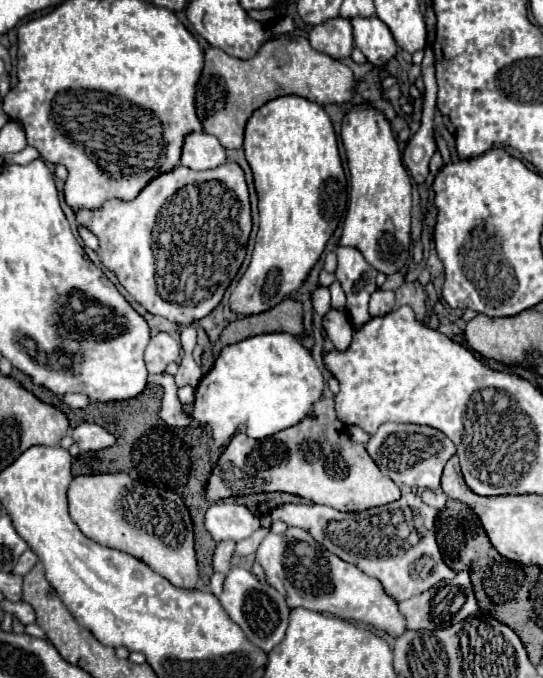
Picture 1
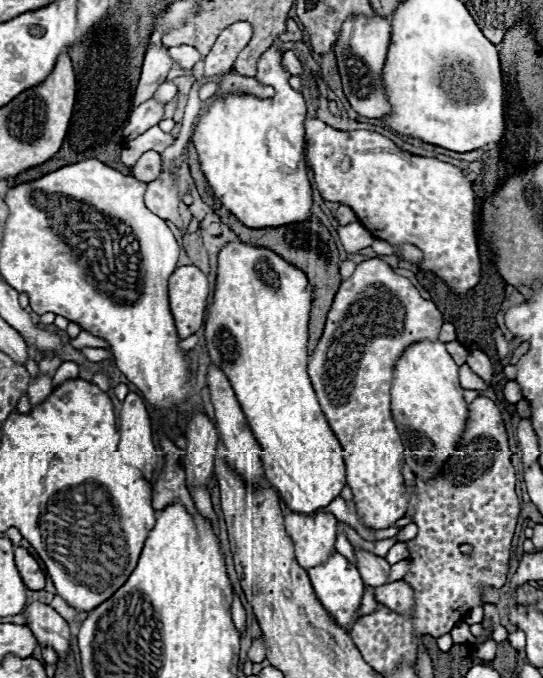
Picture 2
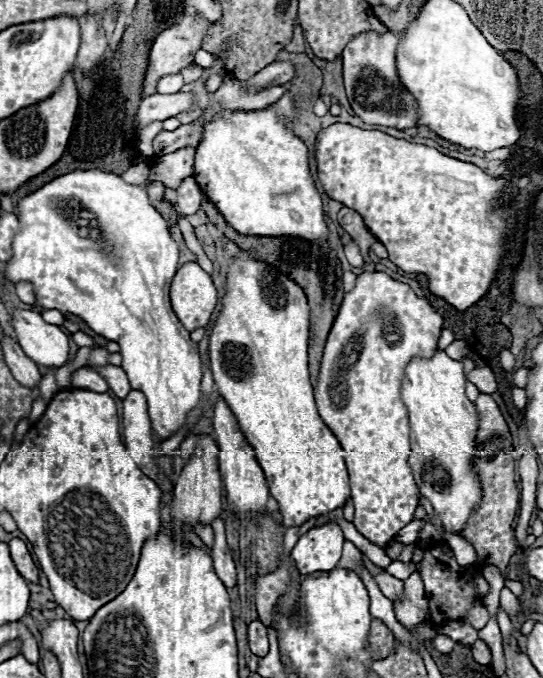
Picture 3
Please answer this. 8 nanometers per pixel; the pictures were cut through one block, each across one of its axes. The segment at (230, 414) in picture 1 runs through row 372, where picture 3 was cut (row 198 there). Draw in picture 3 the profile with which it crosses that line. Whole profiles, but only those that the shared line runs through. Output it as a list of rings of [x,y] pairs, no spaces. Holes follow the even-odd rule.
[[[284,94],[272,108],[266,108],[266,110],[248,110],[248,112],[236,112],[236,114],[228,114],[220,120],[214,120],[206,126],[204,130],[204,138],[202,142],[198,144],[196,148],[196,164],[194,164],[194,180],[198,182],[198,186],[202,186],[200,190],[206,194],[206,198],[218,208],[218,212],[226,218],[226,222],[240,234],[244,236],[270,236],[270,238],[300,238],[300,240],[306,240],[306,242],[316,242],[318,246],[326,246],[328,244],[328,224],[324,220],[324,208],[322,208],[322,198],[320,198],[320,192],[314,184],[314,178],[310,174],[310,164],[308,164],[308,148],[304,146],[304,142],[294,136],[294,132],[286,126],[288,122],[286,120],[280,120],[280,116],[286,116],[290,118],[294,114],[294,108],[292,108],[292,96],[290,94]]]

